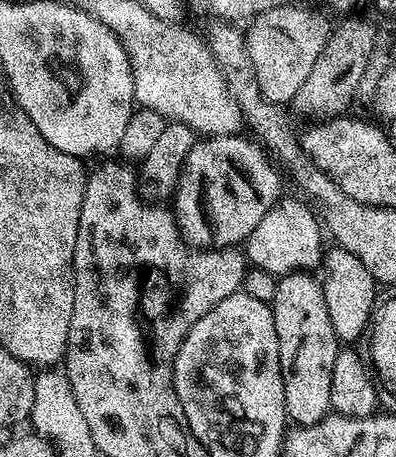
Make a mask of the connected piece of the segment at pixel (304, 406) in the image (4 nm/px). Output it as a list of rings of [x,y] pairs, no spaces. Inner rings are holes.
[[[297,270],[280,276],[275,297],[271,300],[275,337],[279,341],[285,413],[294,424],[302,426],[315,424],[330,414],[331,369],[335,369],[339,350],[339,340],[327,313],[325,288],[309,275],[312,274]]]

